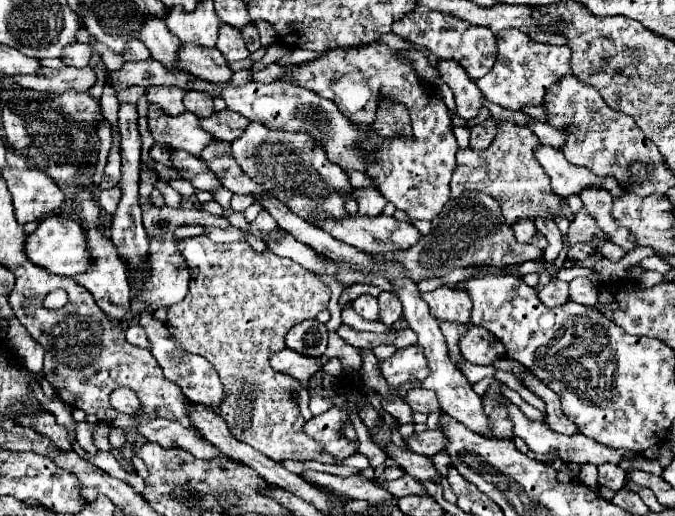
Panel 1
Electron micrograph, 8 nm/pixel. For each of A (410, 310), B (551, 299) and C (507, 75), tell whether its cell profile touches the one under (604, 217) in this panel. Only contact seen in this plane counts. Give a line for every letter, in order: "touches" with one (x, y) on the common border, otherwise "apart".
A: apart
B: apart
C: apart

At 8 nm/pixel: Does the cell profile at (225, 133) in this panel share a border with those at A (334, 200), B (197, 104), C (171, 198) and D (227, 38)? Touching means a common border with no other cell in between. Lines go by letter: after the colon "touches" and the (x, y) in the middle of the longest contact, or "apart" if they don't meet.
A: touches (241, 133)
B: touches (207, 116)
C: apart
D: apart

